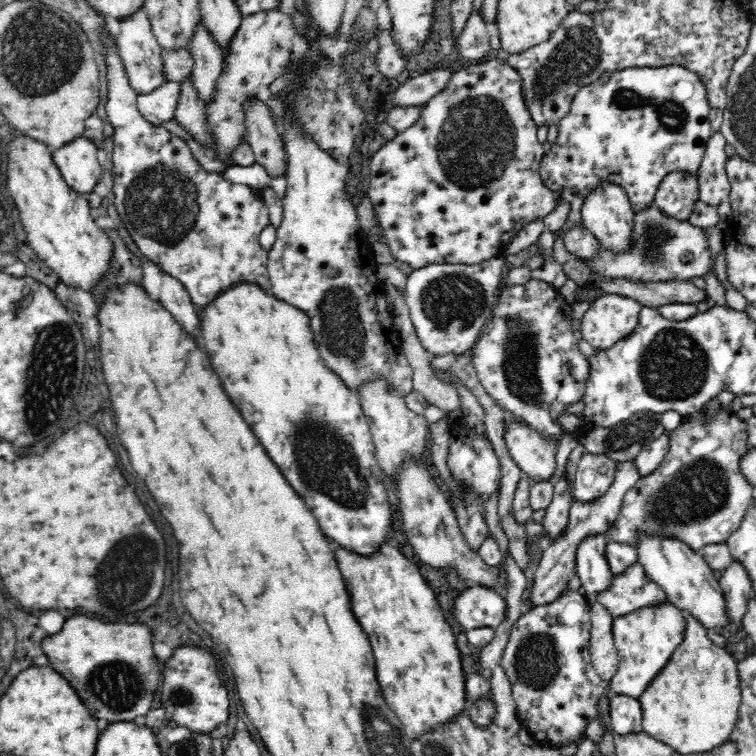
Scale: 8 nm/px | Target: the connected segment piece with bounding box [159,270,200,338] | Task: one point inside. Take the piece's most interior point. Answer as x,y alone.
175,298

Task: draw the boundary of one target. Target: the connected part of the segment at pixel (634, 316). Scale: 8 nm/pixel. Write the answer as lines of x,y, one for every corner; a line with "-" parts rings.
606,293
590,304
581,318
581,335
596,350
609,349
632,334
642,307
636,299

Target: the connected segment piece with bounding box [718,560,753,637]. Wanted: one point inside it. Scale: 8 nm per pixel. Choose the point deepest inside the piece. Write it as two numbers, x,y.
734,580

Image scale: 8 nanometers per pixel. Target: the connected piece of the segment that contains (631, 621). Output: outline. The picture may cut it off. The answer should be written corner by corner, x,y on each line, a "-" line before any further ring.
668,601
633,610
623,617
615,617
613,639
619,667
610,680
608,691
637,699
667,665
676,647
684,640
686,624
683,611

